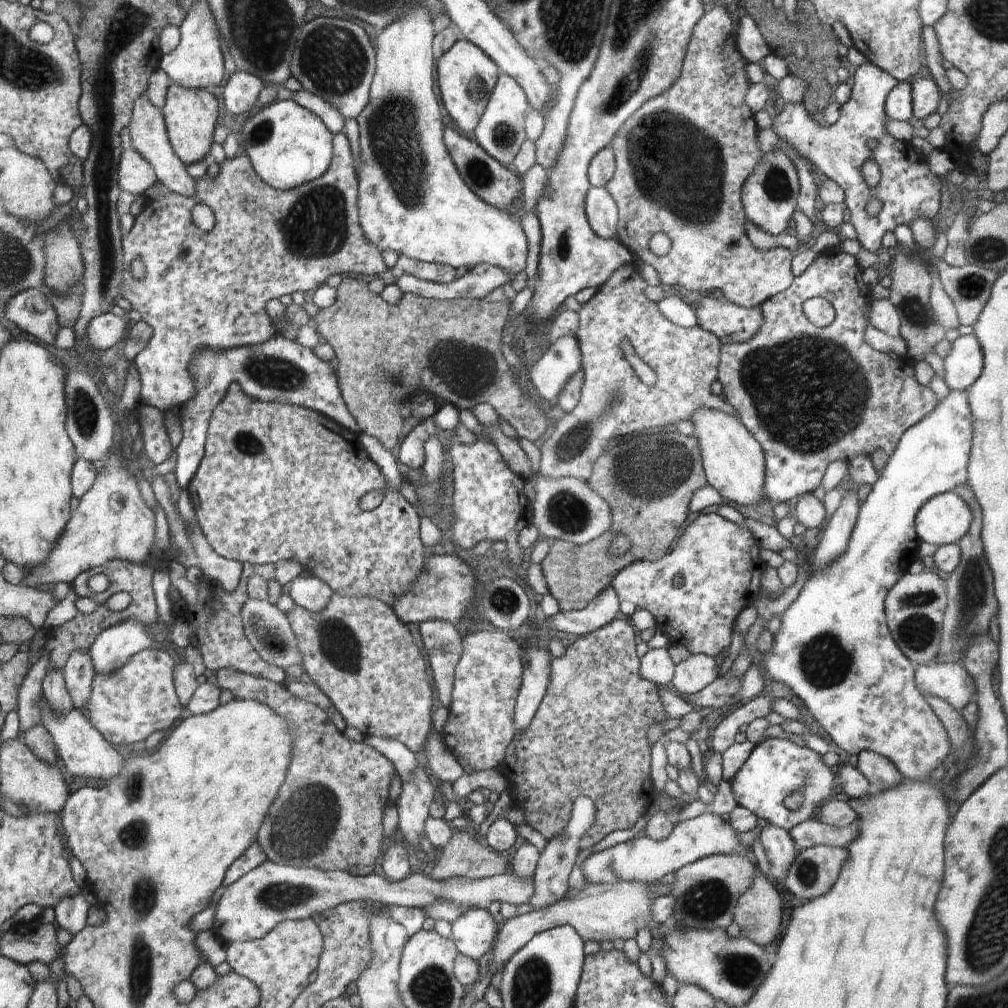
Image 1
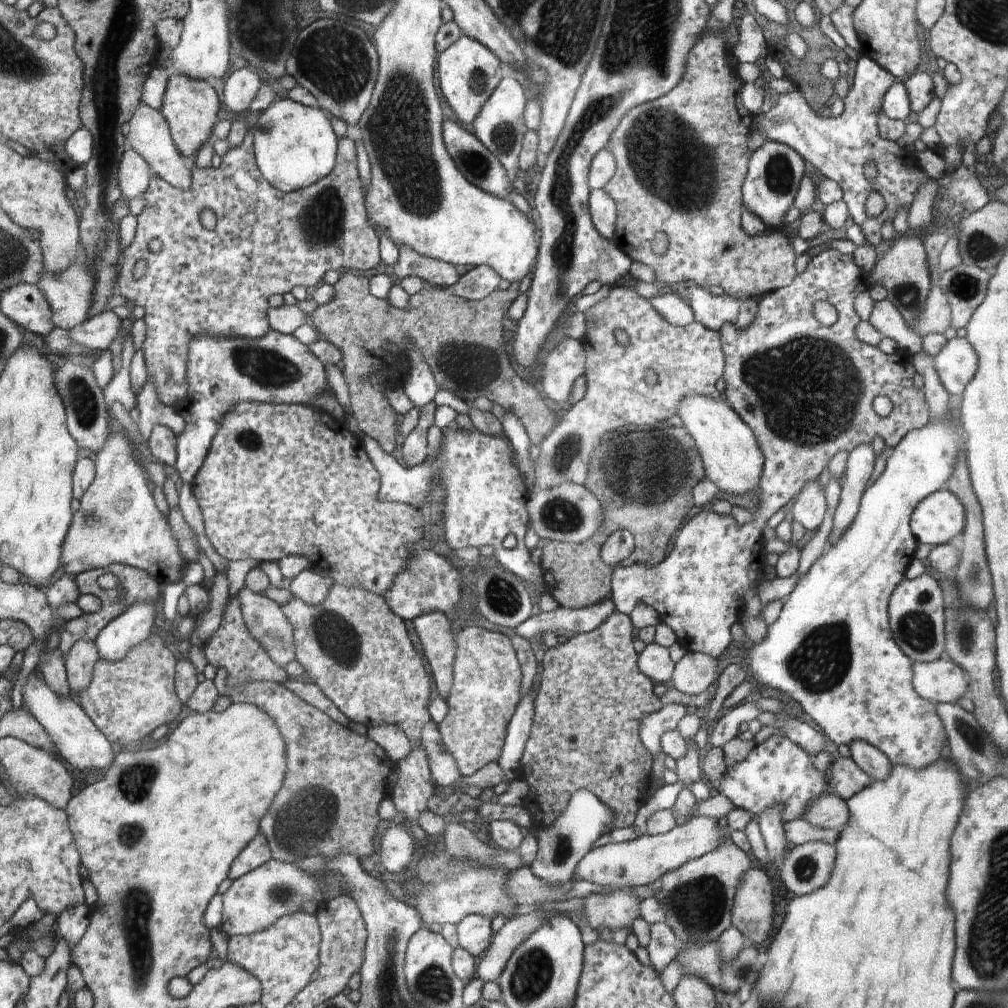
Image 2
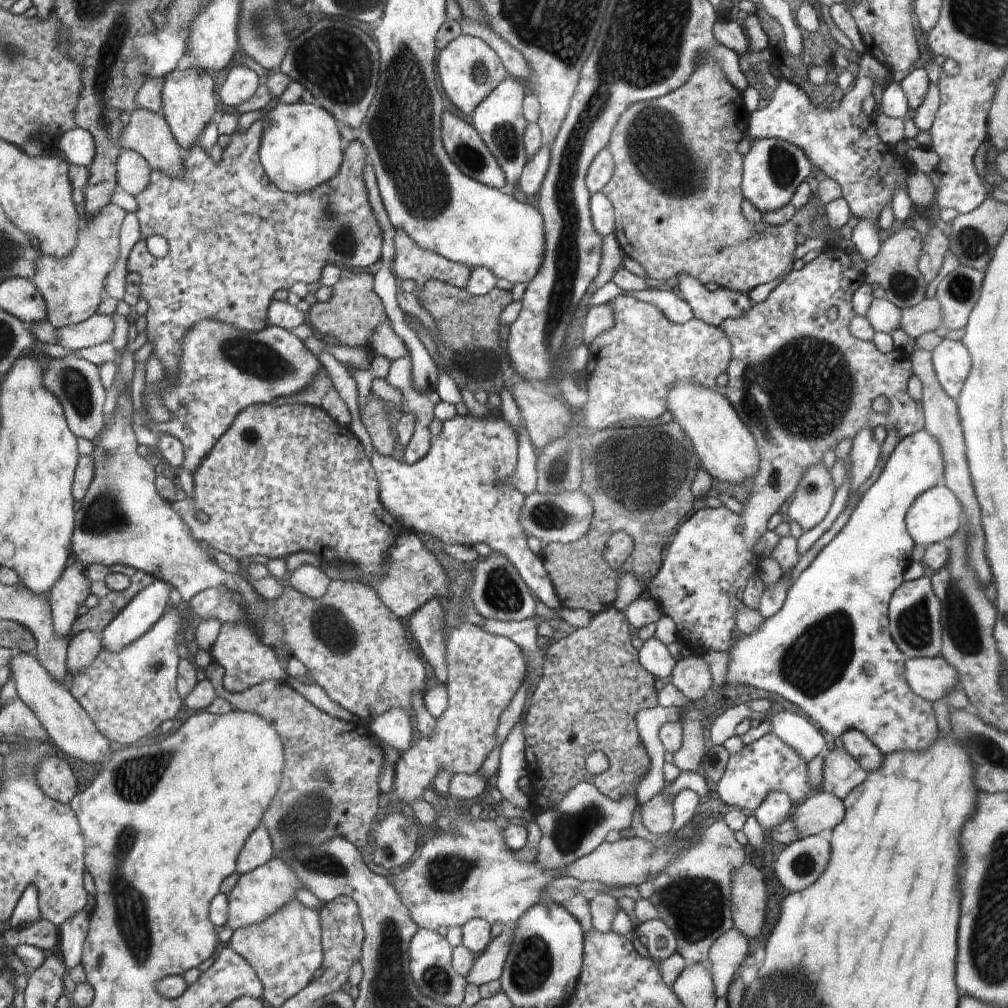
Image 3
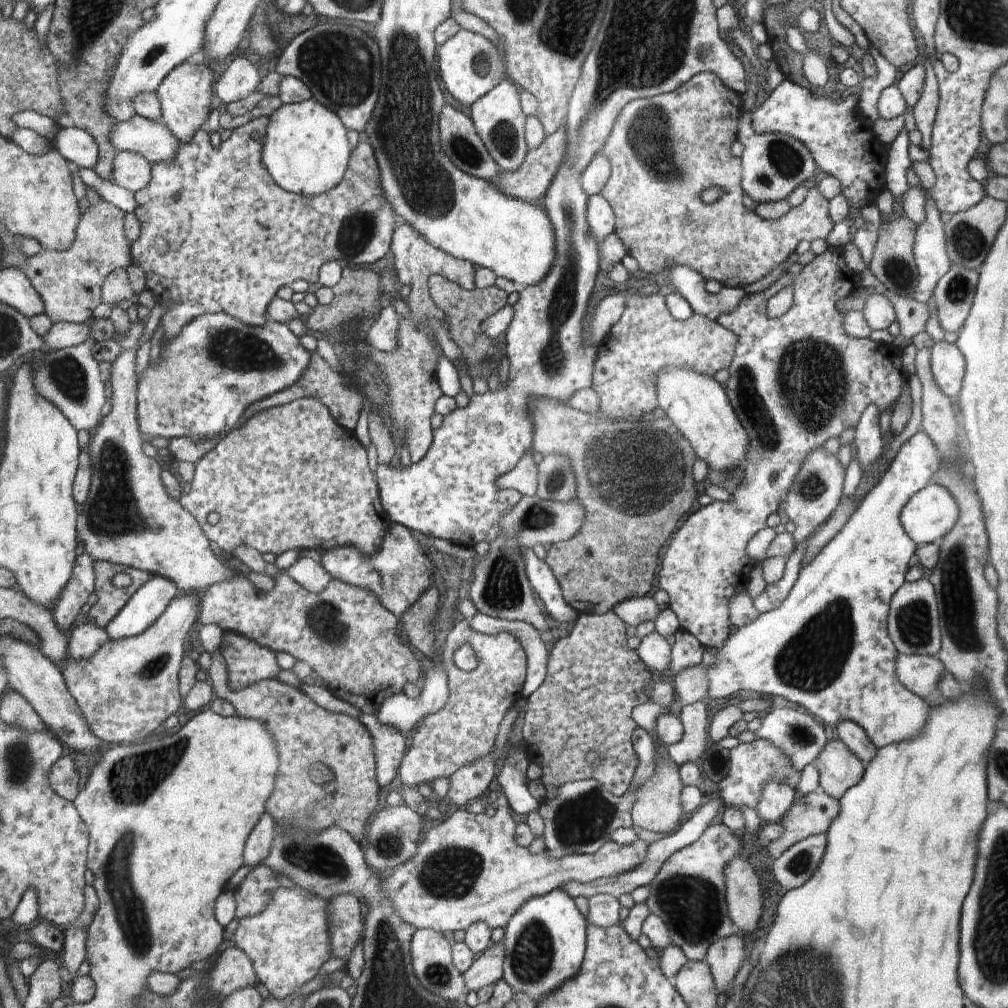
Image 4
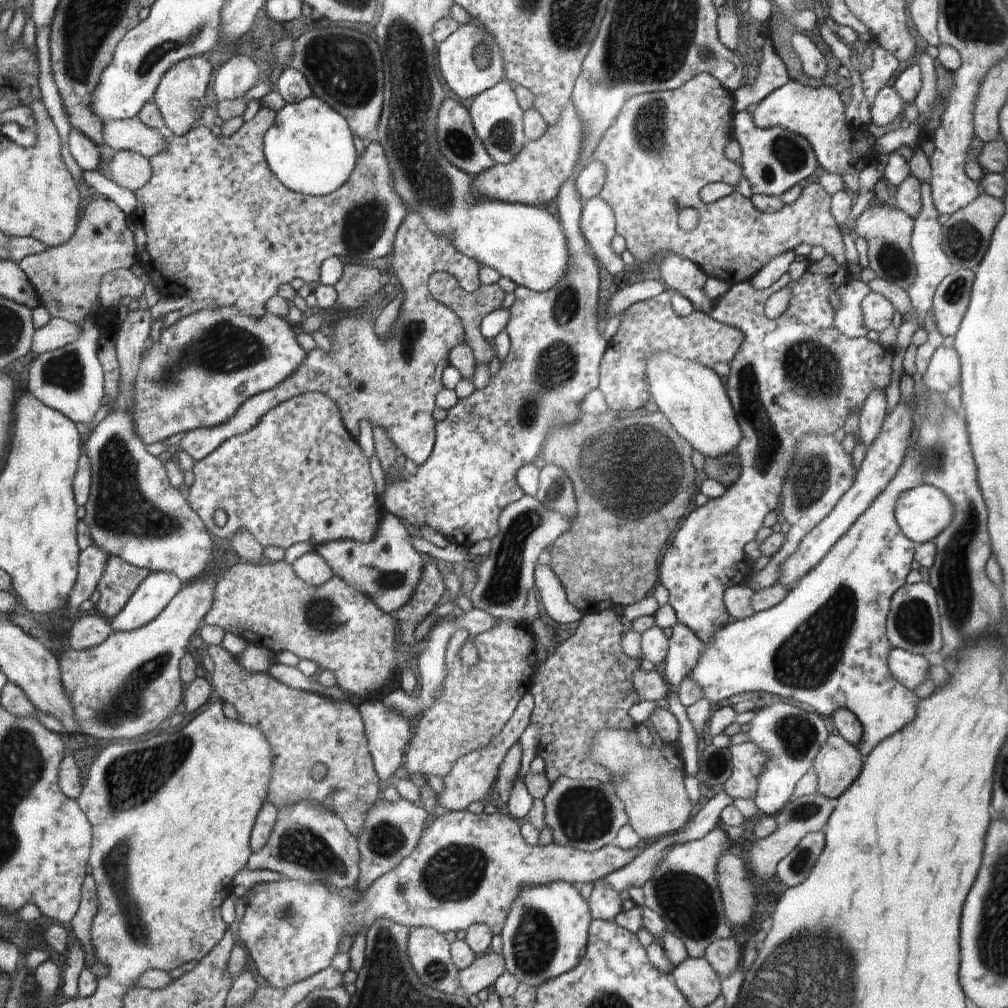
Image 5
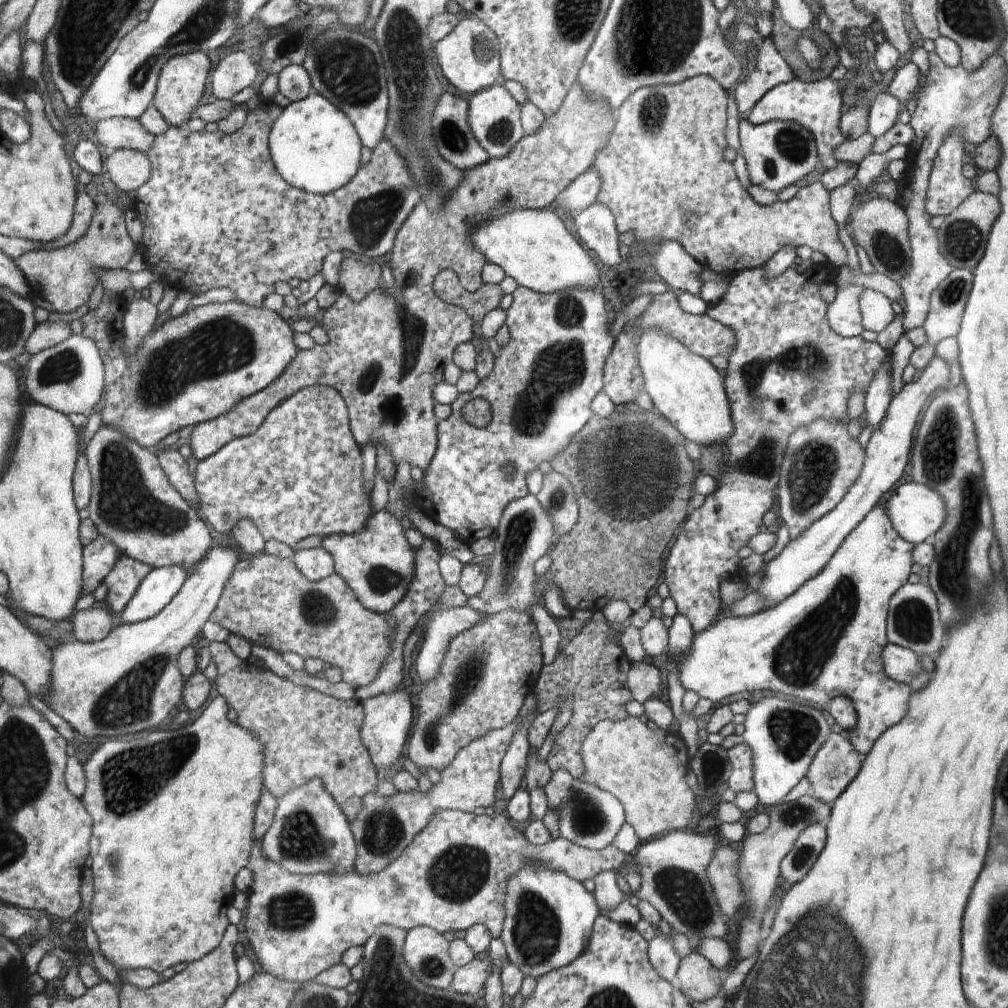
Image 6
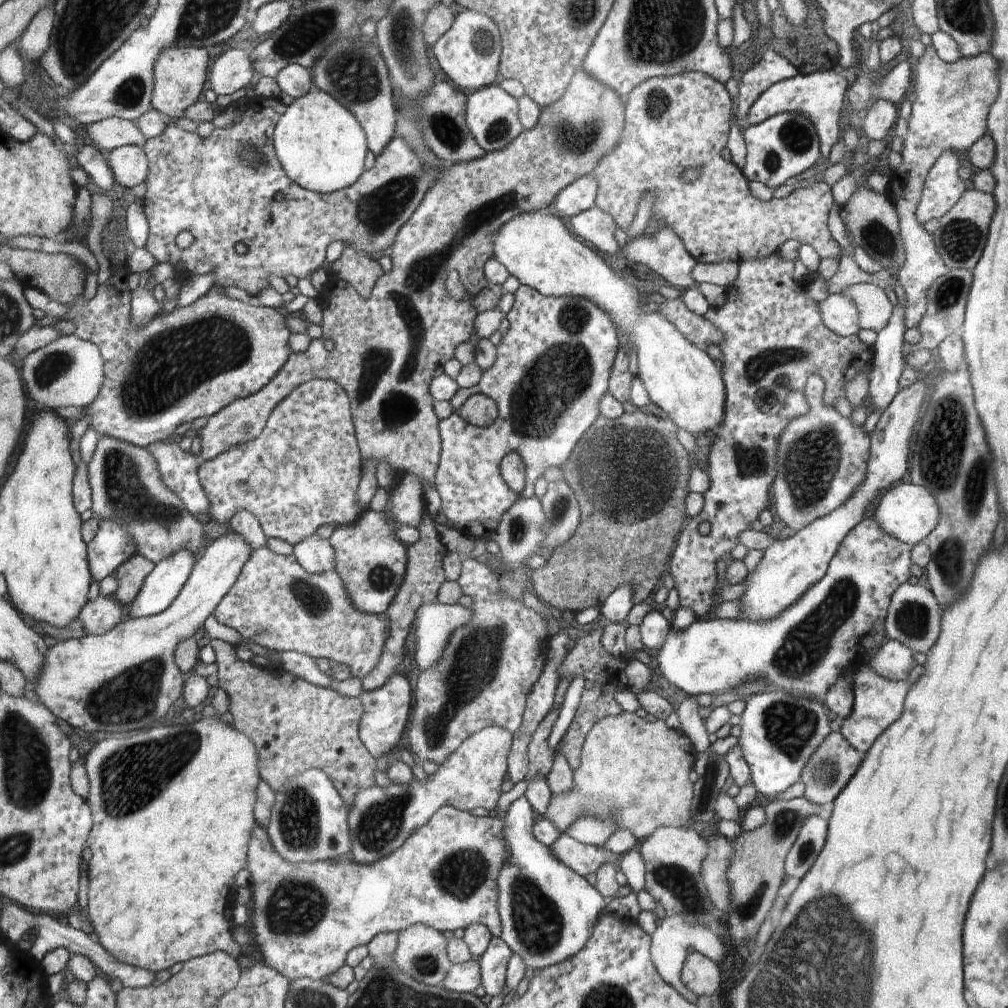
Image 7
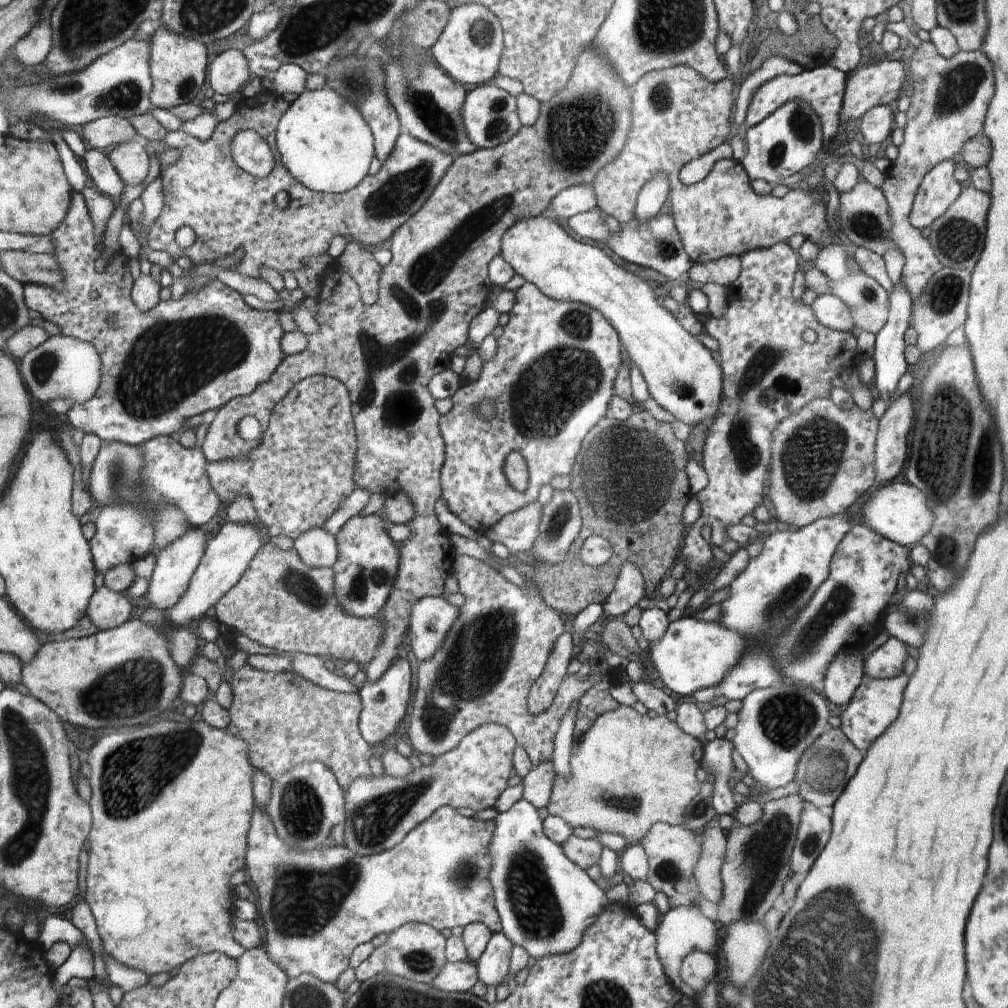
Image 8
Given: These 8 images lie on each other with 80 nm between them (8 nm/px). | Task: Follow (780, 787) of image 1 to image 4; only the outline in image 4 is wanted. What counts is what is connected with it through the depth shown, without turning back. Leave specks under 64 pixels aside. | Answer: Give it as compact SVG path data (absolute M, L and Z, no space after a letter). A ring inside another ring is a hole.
M756 738L749 743L740 743L729 751L729 771L722 778L717 787L720 790L720 798L732 807L748 807L756 809L763 791L769 783L779 781L788 783L796 790L796 784L800 780L800 772L789 761L787 754L768 739Z

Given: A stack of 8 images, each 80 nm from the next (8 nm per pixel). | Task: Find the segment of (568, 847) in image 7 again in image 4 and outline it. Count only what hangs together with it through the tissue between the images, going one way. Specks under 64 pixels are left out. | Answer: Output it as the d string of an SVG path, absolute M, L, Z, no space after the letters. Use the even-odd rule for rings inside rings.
M508 802L497 805L493 816L457 810L450 818L443 819L426 832L426 838L418 844L414 857L397 867L394 874L383 882L389 899L397 908L397 915L417 929L432 929L439 933L466 930L476 921L485 922L493 931L505 928L533 898L544 897L565 882L574 880L589 883L604 877L618 877L638 869L647 858L649 844L638 837L627 845L605 842L595 853L588 855L568 855L557 859L546 850L542 854L530 854L527 848L521 847L516 841L517 824L513 815ZM278 888L271 901L257 917L238 922L229 943L234 944L253 962L257 980L264 984L272 997L284 1001L303 985L312 981L320 966L328 960L330 903L313 893Z

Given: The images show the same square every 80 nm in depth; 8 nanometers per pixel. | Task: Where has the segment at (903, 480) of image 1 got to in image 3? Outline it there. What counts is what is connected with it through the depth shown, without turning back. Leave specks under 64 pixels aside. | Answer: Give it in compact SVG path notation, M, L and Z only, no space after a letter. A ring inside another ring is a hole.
M924 428L917 433L900 439L885 463L879 478L859 498L848 522L846 522L835 538L820 550L813 562L787 590L787 599L784 601L783 607L774 616L765 619L763 625L755 633L740 638L735 643L735 646L731 648L730 652L728 652L732 660L729 663L726 680L719 689L719 693L734 694L741 690L743 686L750 685L754 688L760 688L760 690L766 690L766 692L772 692L772 694L778 694L778 696L786 698L786 700L793 702L796 706L800 706L802 712L809 714L810 718L814 718L822 727L822 730L826 730L832 738L841 738L842 734L848 733L849 730L857 730L866 736L868 740L871 740L883 755L897 753L898 751L927 751L933 747L934 743L938 742L938 728L932 703L929 700L923 699L921 695L918 695L909 686L908 680L905 678L905 662L908 658L896 646L896 643L891 640L891 632L889 631L889 602L892 594L894 594L894 590L904 580L902 576L904 576L906 568L910 566L908 562L910 562L910 556L912 556L912 550L914 550L913 537L905 525L905 518L908 516L913 502L922 493L932 489L936 484L943 483L944 472L944 451L942 450L941 443L929 431Z

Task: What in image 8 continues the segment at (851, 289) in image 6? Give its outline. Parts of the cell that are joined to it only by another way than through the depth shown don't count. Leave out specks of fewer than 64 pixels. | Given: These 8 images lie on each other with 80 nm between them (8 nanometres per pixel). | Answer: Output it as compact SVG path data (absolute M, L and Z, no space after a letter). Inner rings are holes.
M832 292L818 295L811 307L822 326L835 331L856 333L849 306L844 304L839 296Z

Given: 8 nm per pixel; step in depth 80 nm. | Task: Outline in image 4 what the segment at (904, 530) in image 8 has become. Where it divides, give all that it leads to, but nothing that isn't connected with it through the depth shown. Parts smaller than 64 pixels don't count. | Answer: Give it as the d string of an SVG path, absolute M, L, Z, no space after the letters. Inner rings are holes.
M932 482L910 497L901 518L914 542L929 545L938 543L955 528L960 518L960 506L945 486Z

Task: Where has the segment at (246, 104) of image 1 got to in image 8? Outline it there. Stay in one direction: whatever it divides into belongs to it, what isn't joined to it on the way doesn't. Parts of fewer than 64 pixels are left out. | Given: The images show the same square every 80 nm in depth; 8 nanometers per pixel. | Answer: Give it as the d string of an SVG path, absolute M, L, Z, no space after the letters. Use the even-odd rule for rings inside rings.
M228 49L214 58L209 68L210 87L220 94L236 93L242 84L248 82L249 62L246 62L244 53L239 49Z

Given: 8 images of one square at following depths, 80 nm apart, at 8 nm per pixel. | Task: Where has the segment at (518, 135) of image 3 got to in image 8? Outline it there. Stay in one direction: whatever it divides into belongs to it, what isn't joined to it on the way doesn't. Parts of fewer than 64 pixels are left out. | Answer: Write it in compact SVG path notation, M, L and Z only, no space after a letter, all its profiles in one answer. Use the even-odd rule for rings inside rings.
M480 85L469 92L463 106L463 125L468 138L478 149L493 149L509 141L523 128L516 114L516 103L509 91L502 90L496 85Z

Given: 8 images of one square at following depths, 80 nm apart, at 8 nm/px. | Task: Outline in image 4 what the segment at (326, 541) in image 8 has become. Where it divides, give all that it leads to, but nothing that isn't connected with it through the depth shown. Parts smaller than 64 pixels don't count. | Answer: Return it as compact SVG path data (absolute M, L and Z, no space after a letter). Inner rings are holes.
M308 557L295 560L287 573L290 578L293 578L301 587L305 587L311 593L321 593L333 580L332 575L320 562Z

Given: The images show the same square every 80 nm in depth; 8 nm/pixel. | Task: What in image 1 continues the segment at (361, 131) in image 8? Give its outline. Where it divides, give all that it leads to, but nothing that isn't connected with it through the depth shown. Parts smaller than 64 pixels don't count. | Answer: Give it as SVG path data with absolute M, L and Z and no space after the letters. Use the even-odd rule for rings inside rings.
M292 99L276 100L271 105L261 108L257 114L246 121L239 135L241 151L248 155L254 170L264 182L278 190L296 189L297 186L314 181L324 176L332 164L334 135L328 131L318 115L313 114Z

